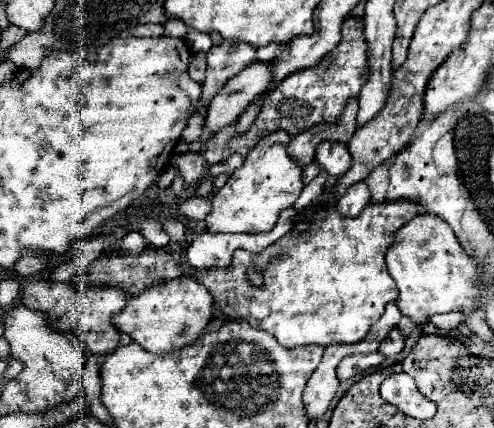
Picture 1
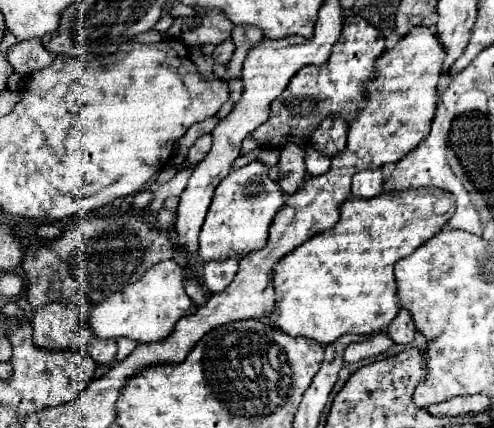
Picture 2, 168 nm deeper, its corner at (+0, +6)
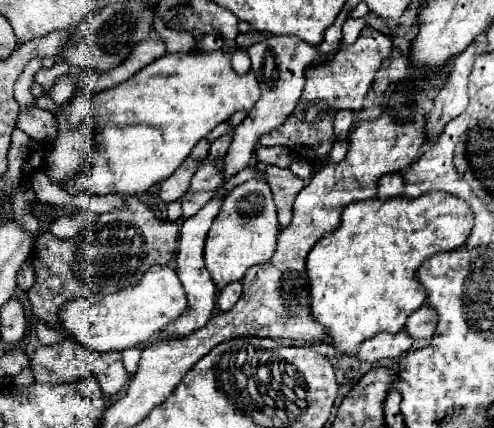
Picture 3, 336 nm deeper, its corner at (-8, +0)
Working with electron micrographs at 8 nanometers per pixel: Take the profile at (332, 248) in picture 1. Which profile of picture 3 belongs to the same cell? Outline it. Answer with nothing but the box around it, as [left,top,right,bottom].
[308,190,470,354]

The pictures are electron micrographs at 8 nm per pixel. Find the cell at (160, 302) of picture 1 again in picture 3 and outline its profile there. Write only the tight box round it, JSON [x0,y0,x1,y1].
[58,266,186,352]

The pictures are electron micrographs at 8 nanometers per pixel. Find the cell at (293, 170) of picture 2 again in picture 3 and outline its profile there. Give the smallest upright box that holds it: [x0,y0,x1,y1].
[266,166,304,230]

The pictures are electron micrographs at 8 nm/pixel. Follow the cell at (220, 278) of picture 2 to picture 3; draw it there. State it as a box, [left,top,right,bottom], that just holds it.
[218,282,242,312]

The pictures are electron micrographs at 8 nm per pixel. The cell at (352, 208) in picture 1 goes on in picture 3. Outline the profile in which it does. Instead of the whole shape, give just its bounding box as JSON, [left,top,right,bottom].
[378,172,404,198]

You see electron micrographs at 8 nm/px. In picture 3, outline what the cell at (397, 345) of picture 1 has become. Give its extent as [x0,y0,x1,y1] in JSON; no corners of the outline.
[404,302,438,340]

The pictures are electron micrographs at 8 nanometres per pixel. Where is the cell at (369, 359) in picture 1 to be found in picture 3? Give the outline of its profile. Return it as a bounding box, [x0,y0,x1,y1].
[358,330,412,362]

